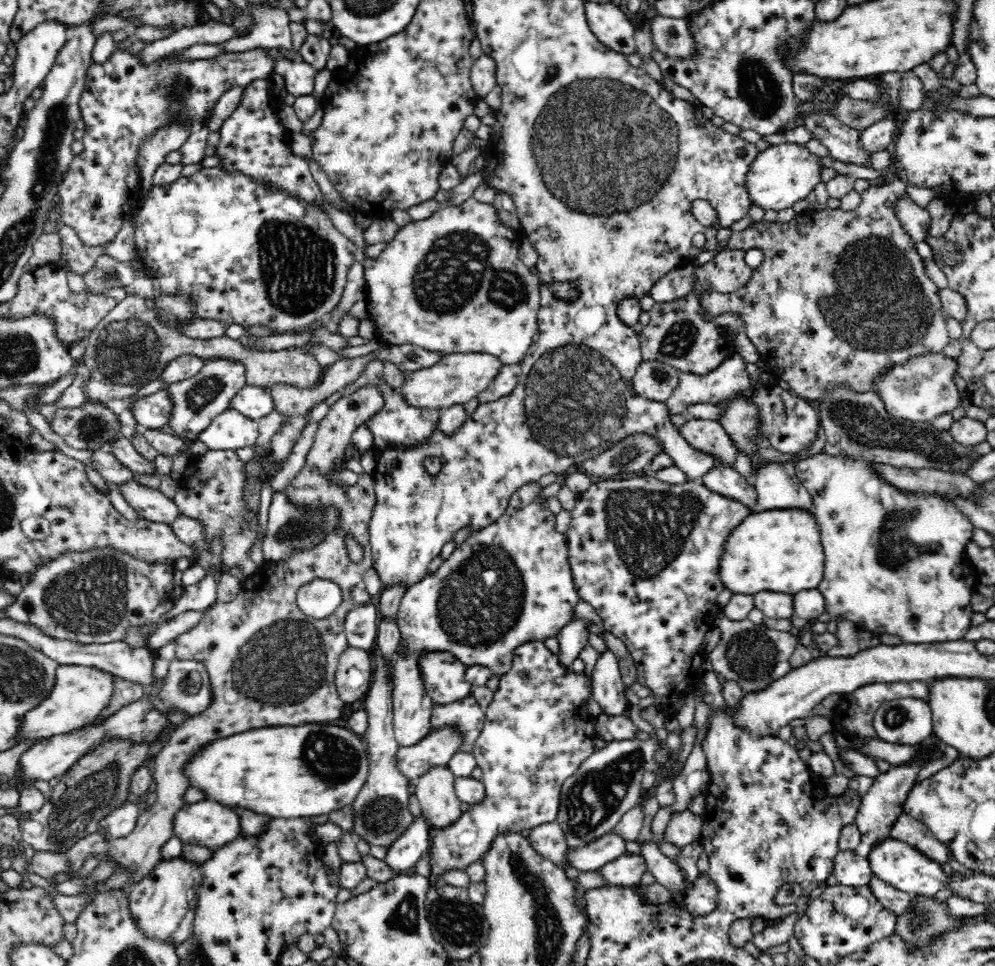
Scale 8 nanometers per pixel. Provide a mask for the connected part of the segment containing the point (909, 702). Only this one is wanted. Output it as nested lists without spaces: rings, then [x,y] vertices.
[[[914,697],[883,702],[874,712],[872,724],[878,738],[900,745],[919,745],[934,726],[929,702]]]

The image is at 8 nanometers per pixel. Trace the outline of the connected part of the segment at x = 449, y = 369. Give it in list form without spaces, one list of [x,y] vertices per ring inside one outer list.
[[[486,353],[447,354],[435,366],[405,374],[402,394],[412,407],[446,409],[464,405],[486,391],[505,365],[496,357]]]

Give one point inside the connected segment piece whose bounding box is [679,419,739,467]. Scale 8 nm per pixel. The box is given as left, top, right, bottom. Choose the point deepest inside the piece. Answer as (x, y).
(707, 436)

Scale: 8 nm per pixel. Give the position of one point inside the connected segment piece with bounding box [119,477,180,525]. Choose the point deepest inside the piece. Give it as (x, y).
(151, 504)

